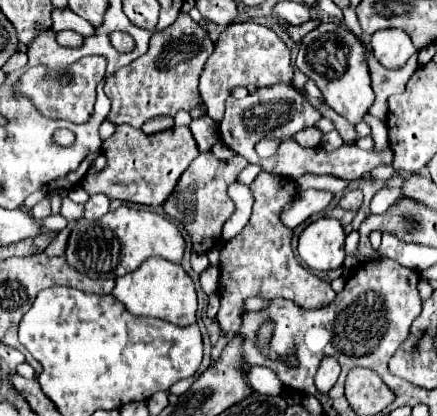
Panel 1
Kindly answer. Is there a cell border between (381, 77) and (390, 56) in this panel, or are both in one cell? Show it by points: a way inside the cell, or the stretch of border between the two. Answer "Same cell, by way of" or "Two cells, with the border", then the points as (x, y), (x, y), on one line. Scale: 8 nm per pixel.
Two cells, with the border (369, 46), (374, 52), (376, 59), (388, 69), (402, 68), (414, 53), (418, 53)

